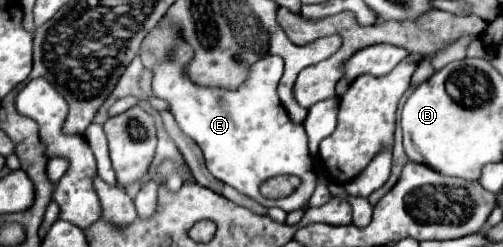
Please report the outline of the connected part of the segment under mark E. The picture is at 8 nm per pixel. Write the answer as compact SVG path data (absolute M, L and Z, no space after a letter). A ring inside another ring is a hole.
M158 25L146 37L142 47L152 47L160 57L164 55L160 65L154 69L152 93L170 103L176 123L198 143L206 159L206 167L216 179L252 197L264 207L280 207L286 209L286 213L302 209L308 203L310 193L316 189L316 173L308 153L308 137L304 127L296 125L288 117L284 105L278 101L276 87L284 67L280 57L270 55L256 61L250 69L250 77L238 89L210 89L198 87L186 77L186 65L192 57L192 49L180 41L178 29L172 25ZM278 175L302 177L300 189L286 199L262 197L260 185Z

